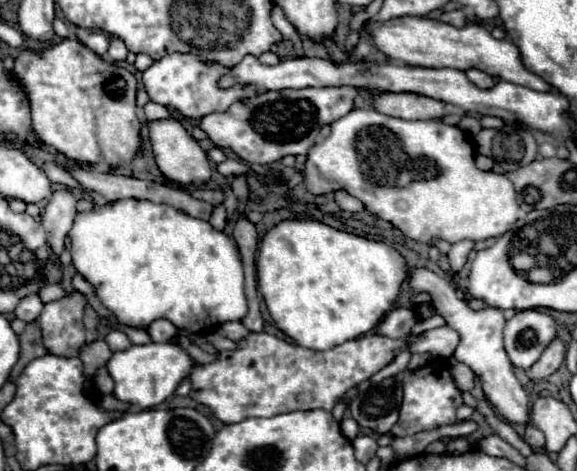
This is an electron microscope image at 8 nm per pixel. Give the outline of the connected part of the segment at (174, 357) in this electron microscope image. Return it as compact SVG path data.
M151 342L145 346L131 346L129 350L115 352L107 364L107 370L115 382L113 394L119 400L135 404L139 408L153 408L175 392L179 382L191 374L195 364L197 362L177 342Z

